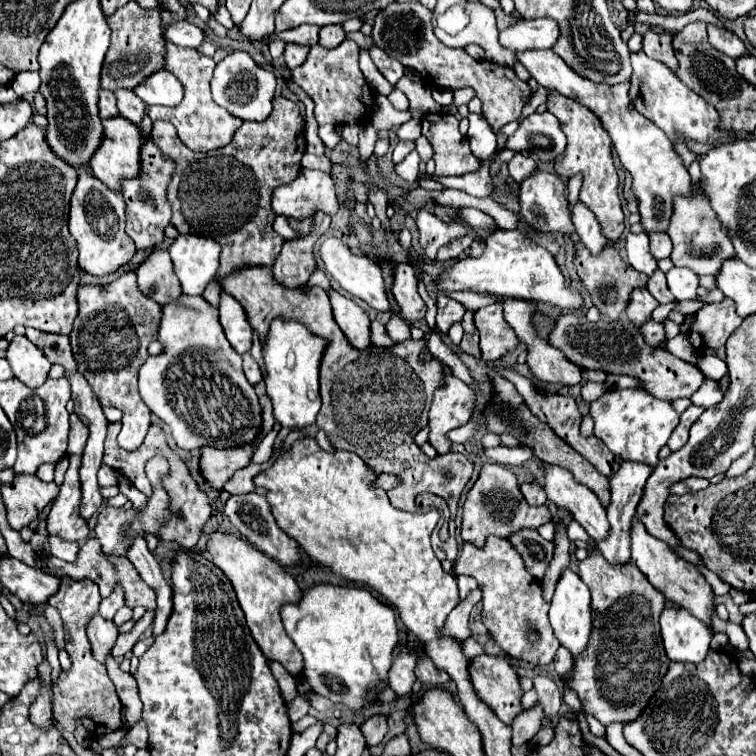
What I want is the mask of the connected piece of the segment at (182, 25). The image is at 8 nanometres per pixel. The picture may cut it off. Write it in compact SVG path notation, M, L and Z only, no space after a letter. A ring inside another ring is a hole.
M180 21L180 23L170 25L170 27L164 31L164 35L166 35L172 43L176 43L176 45L180 45L180 47L198 49L198 47L204 43L204 31L202 31L200 27L196 27L196 25L192 25L192 23L188 23L188 21Z

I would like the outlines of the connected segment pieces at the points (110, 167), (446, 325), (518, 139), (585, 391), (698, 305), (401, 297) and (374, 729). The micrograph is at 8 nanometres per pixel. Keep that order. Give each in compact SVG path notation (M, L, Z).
M112 117L112 119L104 119L104 133L102 133L102 143L96 149L96 153L90 159L90 169L92 173L110 189L120 191L120 181L126 177L136 177L138 175L138 167L140 167L140 145L142 145L142 133L140 129L130 123L124 117Z
M438 295L436 299L436 305L438 305L438 315L436 315L436 327L440 331L440 335L446 335L448 329L454 325L454 323L460 323L462 321L462 315L466 313L464 305L450 299L450 297L444 297L444 295Z
M532 113L524 117L512 137L506 141L506 149L526 151L540 161L556 159L566 147L566 137L558 119L552 113Z
M588 381L588 383L582 387L582 399L590 403L590 401L598 399L600 395L604 395L604 391L606 391L606 385L604 385L604 383L592 383L592 381Z
M676 301L676 307L672 309L672 311L676 311L676 313L682 313L684 317L688 317L688 315L696 315L702 307L706 307L706 303L704 301Z
M394 263L392 269L392 295L402 309L402 317L408 321L424 319L426 303L418 295L418 281L410 263Z
M378 713L378 715L368 717L368 721L362 723L362 731L364 731L364 737L366 737L368 745L382 743L382 739L386 735L386 715Z

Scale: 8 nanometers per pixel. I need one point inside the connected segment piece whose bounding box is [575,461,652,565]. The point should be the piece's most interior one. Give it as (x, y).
(627, 484)

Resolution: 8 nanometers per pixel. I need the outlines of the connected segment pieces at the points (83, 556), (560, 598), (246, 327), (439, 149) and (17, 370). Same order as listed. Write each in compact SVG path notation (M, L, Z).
M88 539L86 543L82 543L80 547L80 553L78 553L78 559L74 563L66 563L66 561L60 561L56 557L50 557L42 563L42 569L52 573L52 575L68 575L72 579L80 579L80 577L88 577L92 581L96 581L96 585L100 587L100 595L102 597L108 597L114 587L122 587L124 589L124 599L126 599L126 605L130 609L142 605L146 611L152 611L156 607L156 597L152 593L152 589L148 589L148 585L144 585L144 581L140 581L140 575L136 573L134 565L126 559L126 557L118 557L118 555L106 555L102 551L102 545L98 539Z
M570 567L564 569L560 579L558 579L558 585L556 585L556 591L554 591L554 599L550 603L550 625L552 625L554 635L558 637L560 645L564 645L572 655L580 653L586 647L588 639L590 639L590 629L592 629L590 591Z
M220 291L220 325L224 327L226 339L230 341L230 345L242 355L246 351L250 351L252 345L252 327L248 323L248 317L244 315L242 305L232 299L232 295Z
M430 113L422 117L422 135L434 147L436 177L458 177L480 167L472 155L468 139L458 131L458 119L448 113Z
M16 335L10 341L8 347L8 355L6 355L14 377L20 379L24 385L28 387L40 387L50 371L50 361L44 357L44 353L32 343L28 341L28 337L24 335Z

